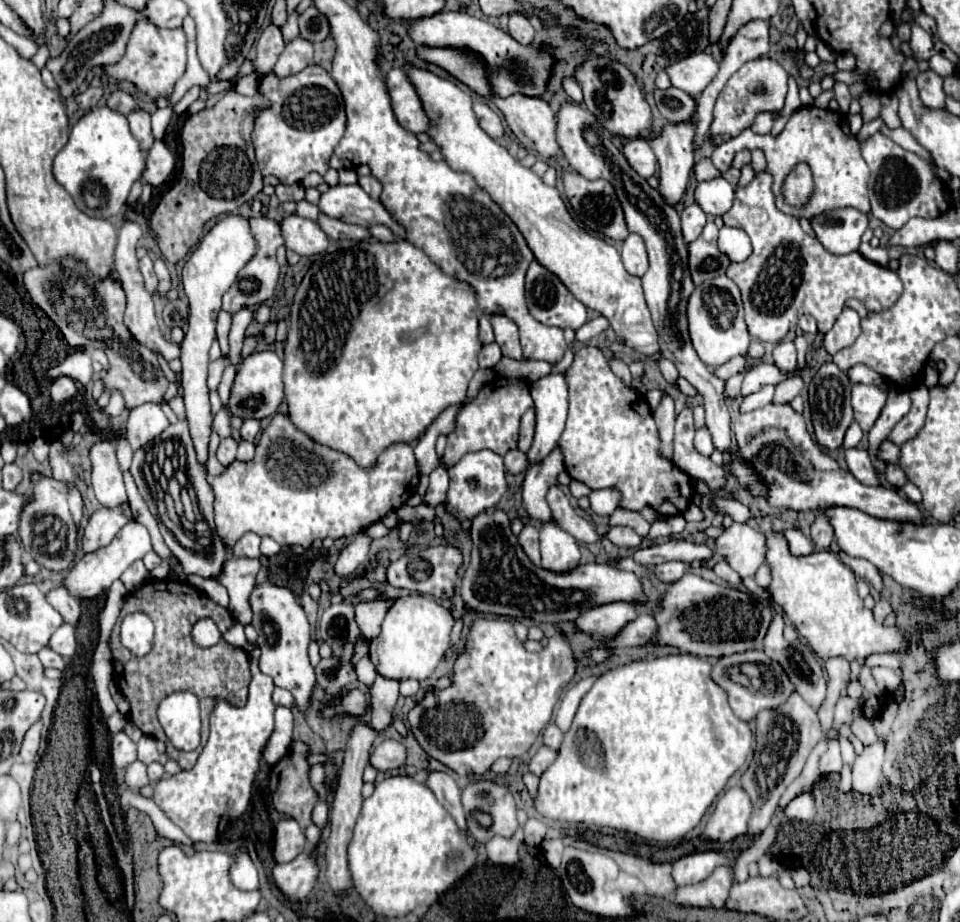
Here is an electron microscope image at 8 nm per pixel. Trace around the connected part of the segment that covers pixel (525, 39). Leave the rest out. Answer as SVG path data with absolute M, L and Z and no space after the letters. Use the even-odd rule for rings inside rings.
M512 13L510 15L508 31L520 43L532 43L534 41L534 27L532 27L532 23L528 21L528 17L524 17L520 13Z

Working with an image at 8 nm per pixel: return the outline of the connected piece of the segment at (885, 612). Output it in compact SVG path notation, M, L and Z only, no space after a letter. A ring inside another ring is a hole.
M880 599L880 601L874 605L872 613L874 613L874 619L876 619L876 621L884 621L884 619L892 613L892 607L890 607L890 603L888 603L888 601Z

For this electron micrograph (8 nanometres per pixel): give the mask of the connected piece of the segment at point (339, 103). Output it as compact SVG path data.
M308 65L304 71L284 79L268 73L260 79L258 93L270 101L270 107L258 111L252 131L262 175L274 175L282 185L302 183L312 171L324 175L330 169L330 155L346 129L344 101L330 73L320 65Z

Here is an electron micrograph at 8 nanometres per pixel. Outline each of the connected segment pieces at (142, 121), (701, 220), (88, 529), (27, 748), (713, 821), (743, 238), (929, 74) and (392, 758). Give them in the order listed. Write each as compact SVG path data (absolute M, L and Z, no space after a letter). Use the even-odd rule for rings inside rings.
M134 111L128 115L128 123L130 123L132 135L136 135L136 139L140 139L140 147L144 147L144 153L148 153L154 143L154 137L150 131L150 115L144 111Z
M692 203L692 205L688 205L688 207L682 209L680 219L682 219L684 241L692 243L702 233L702 229L706 225L706 213L700 209L698 203Z
M104 507L94 515L90 515L82 535L84 553L92 553L98 551L100 547L106 547L124 525L126 525L126 517L122 513L122 507L114 507L114 509Z
M34 723L30 729L28 729L28 733L26 733L26 737L24 737L24 741L22 741L22 749L20 749L20 757L22 757L22 761L24 763L32 763L32 761L36 761L36 757L38 757L38 743L40 743L40 723Z
M740 785L728 789L716 803L702 835L712 841L732 841L746 833L746 823L752 813L750 797Z
M722 227L718 235L718 247L728 255L730 261L744 261L752 253L752 245L748 235L742 229L734 227Z
M928 69L916 77L916 83L918 83L918 91L926 107L932 107L932 109L944 107L944 89L942 89L944 77Z
M386 739L372 751L370 765L378 771L388 771L388 769L398 769L404 763L404 759L406 759L404 745L394 739Z

